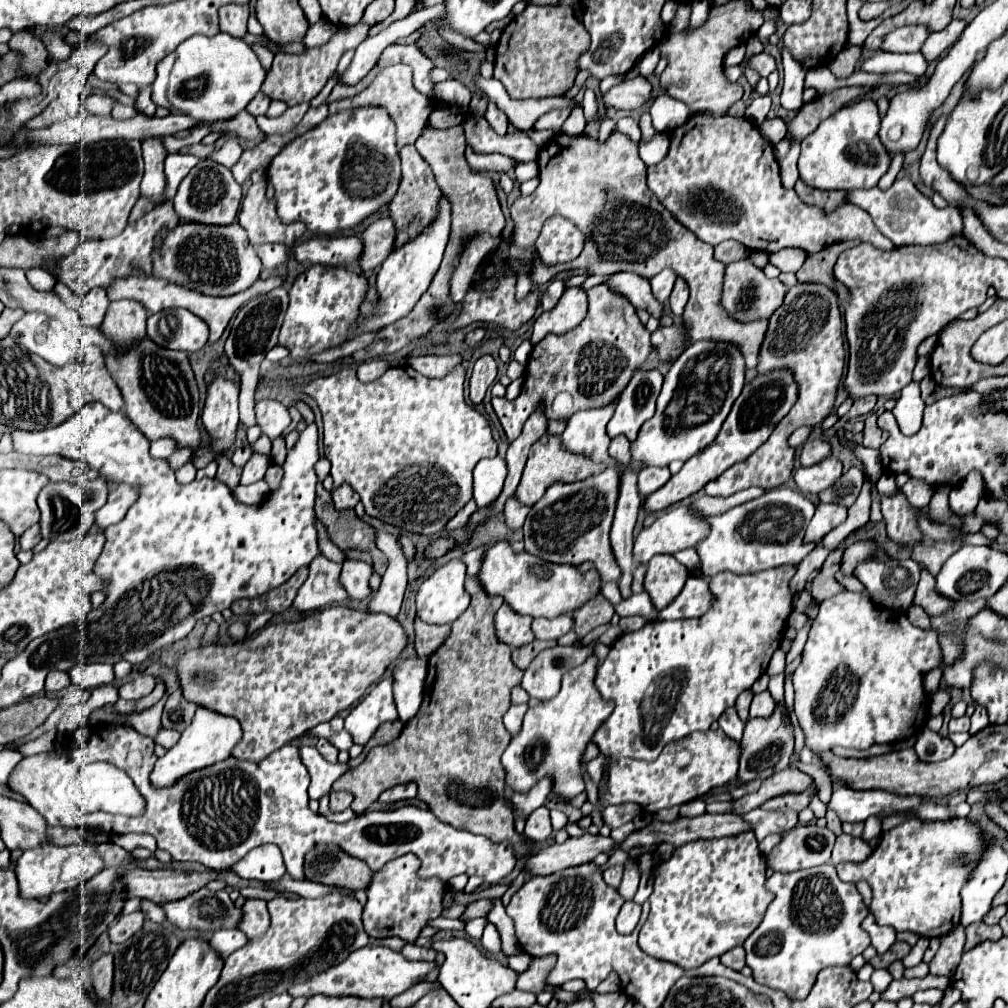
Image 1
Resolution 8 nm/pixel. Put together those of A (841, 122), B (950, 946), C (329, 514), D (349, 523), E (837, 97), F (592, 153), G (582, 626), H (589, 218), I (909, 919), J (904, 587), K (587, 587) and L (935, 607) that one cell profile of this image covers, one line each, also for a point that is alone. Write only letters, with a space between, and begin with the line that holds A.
A
B
C D
E
F H
G
I
J
K
L

